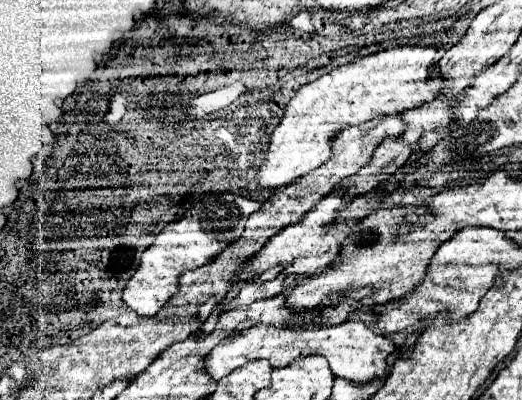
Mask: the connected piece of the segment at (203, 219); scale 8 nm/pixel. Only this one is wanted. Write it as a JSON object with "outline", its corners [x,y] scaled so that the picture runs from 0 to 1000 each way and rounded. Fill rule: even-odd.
{"outline":[[[408,485],[377,505],[374,520],[358,530],[358,540],[324,555],[297,590],[297,605],[274,630],[270,665],[236,725],[236,755],[262,785],[297,790],[339,730],[347,680],[400,660],[416,635],[427,630],[427,620],[435,620],[443,605],[454,605],[462,595],[469,550],[496,520],[500,505],[454,485]],[[423,505],[450,505],[450,515],[435,515]]]}

